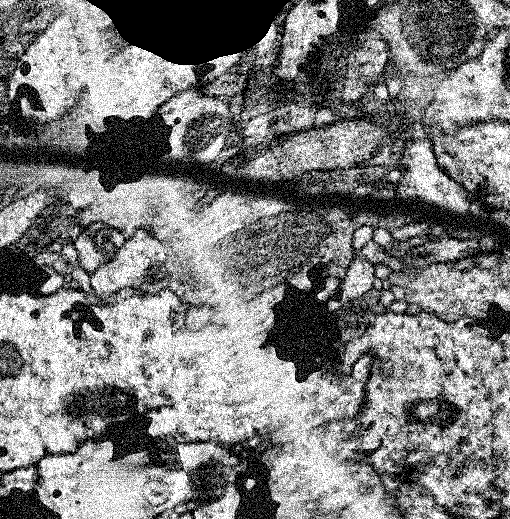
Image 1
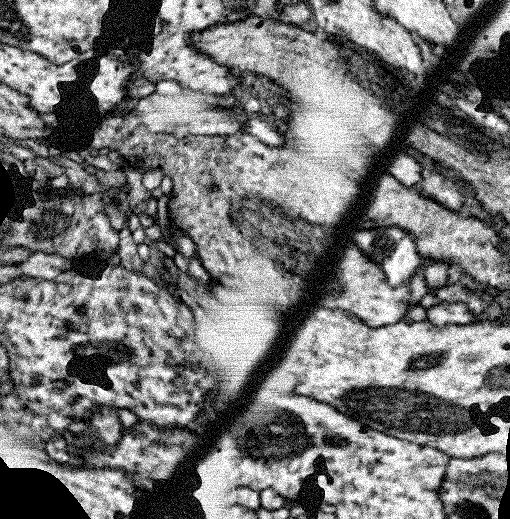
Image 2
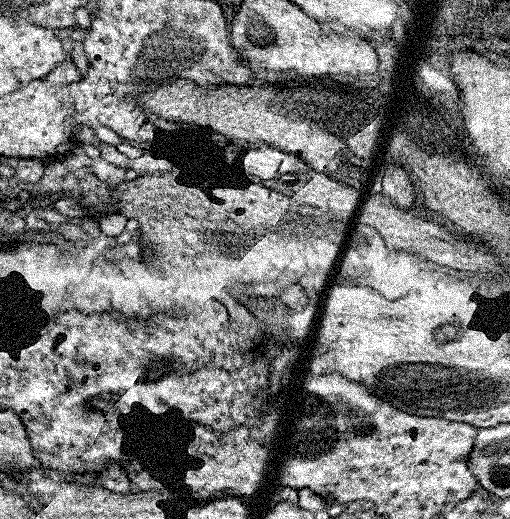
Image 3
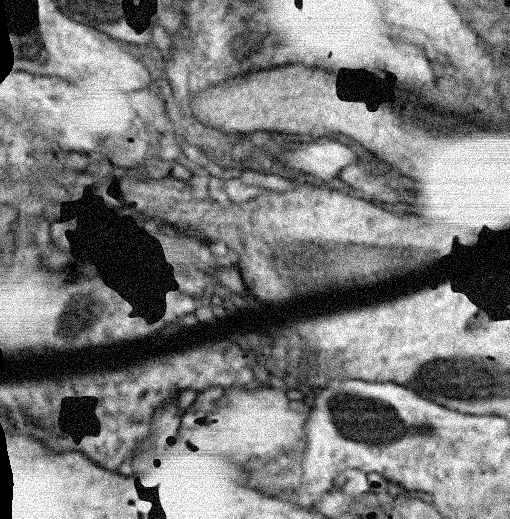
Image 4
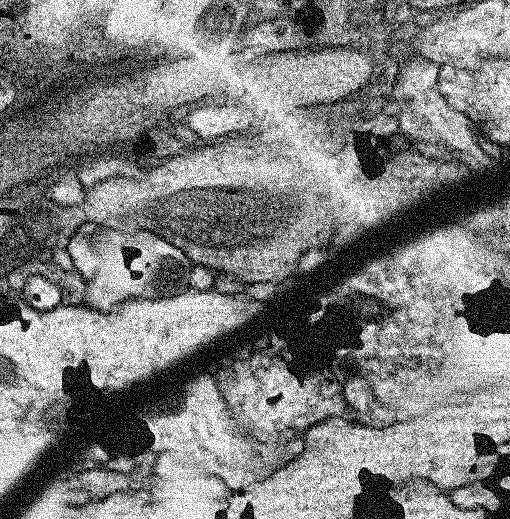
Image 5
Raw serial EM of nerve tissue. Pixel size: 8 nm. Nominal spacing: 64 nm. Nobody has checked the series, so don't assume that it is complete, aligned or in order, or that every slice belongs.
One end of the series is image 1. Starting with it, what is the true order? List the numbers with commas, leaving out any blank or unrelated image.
1, 5, 4, 2, 3

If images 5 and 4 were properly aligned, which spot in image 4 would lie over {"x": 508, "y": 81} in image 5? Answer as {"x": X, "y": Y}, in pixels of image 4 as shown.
{"x": 63, "y": 95}

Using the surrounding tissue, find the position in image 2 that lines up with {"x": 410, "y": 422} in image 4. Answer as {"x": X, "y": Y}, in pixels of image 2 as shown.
{"x": 320, "y": 437}

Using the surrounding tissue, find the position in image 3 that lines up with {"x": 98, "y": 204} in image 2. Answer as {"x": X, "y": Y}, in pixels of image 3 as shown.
{"x": 42, "y": 258}

